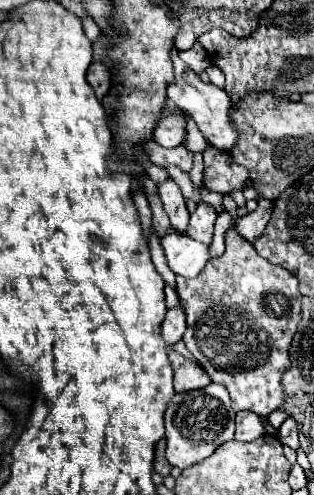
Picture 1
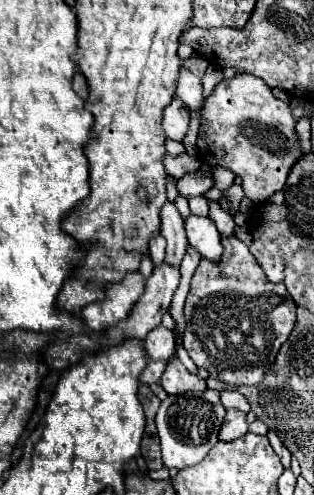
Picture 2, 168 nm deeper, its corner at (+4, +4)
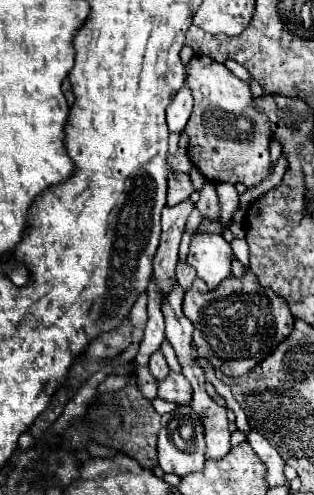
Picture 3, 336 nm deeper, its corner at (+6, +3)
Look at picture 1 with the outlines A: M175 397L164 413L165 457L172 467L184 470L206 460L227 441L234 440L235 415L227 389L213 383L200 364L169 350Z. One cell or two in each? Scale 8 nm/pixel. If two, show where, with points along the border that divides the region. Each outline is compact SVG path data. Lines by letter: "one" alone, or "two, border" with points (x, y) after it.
A: two, border (212, 382), (201, 388), (175, 394)

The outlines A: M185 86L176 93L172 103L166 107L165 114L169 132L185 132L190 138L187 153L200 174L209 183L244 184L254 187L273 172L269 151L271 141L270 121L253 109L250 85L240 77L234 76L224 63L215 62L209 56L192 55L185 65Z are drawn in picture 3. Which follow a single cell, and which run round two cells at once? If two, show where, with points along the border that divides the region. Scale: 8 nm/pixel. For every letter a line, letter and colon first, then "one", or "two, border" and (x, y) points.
A: two, border (185, 84), (192, 96), (192, 109), (183, 131)

